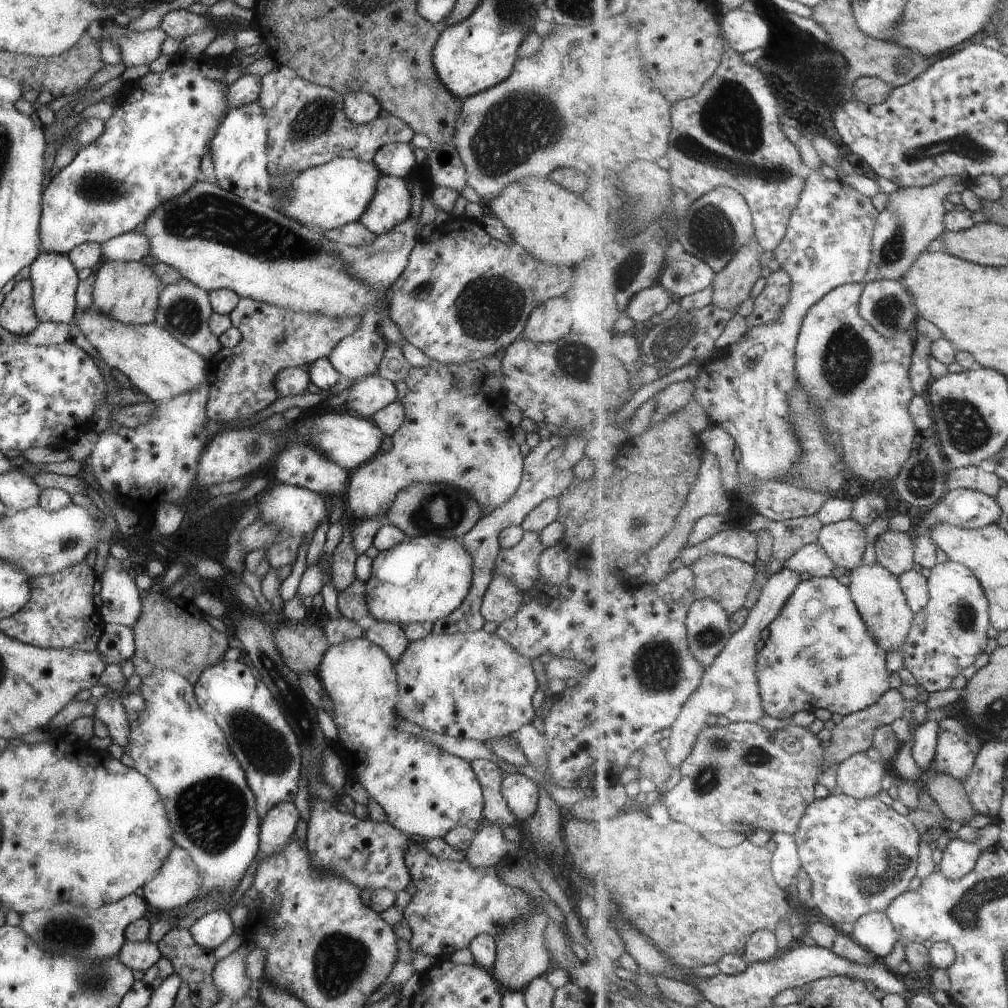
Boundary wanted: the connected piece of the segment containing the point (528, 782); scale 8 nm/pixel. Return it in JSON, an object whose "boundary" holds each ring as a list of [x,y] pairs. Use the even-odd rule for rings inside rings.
{"boundary":[[[519,773],[507,774],[501,779],[500,791],[517,823],[523,822],[535,812],[538,793],[531,779]]]}

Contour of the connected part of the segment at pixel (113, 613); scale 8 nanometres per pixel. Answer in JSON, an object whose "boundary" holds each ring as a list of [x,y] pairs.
{"boundary":[[[109,553],[104,556],[102,575],[99,579],[102,605],[98,613],[105,624],[115,623],[131,627],[140,613],[140,590],[136,587],[134,580],[127,575],[127,571],[123,570],[120,562],[121,560]]]}

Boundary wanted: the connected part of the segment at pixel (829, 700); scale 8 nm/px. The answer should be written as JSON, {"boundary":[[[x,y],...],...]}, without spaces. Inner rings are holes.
{"boundary":[[[811,577],[800,582],[782,613],[768,626],[769,637],[758,652],[757,678],[763,710],[771,718],[791,719],[797,712],[826,708],[844,717],[879,702],[889,686],[887,651],[859,614],[851,589],[835,577]]]}

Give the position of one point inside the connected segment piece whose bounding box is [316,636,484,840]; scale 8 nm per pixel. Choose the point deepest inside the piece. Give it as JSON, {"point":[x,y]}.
{"point":[424,792]}

